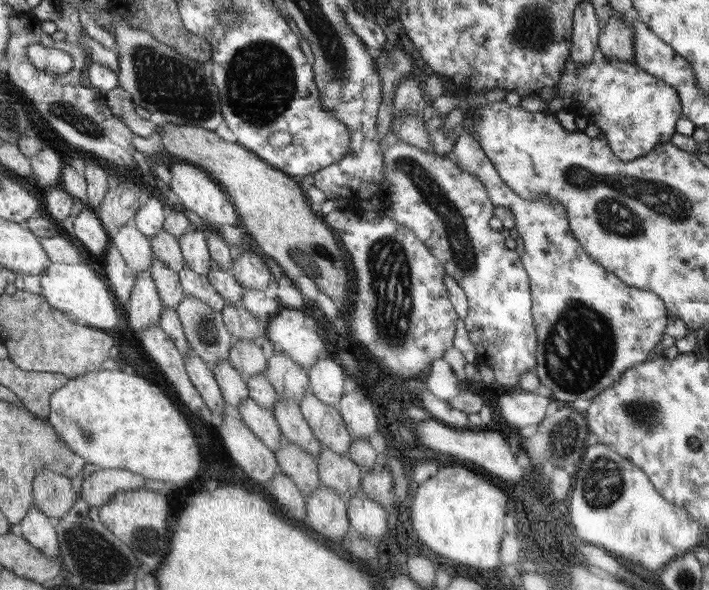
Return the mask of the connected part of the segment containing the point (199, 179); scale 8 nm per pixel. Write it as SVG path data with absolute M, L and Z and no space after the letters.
M174 158L167 159L167 164L172 179L166 189L175 195L181 209L185 212L187 210L196 212L198 218L204 218L207 224L214 224L214 226L224 226L224 224L236 226L238 224L239 214L236 214L237 209L228 193L216 181L212 180L206 171Z

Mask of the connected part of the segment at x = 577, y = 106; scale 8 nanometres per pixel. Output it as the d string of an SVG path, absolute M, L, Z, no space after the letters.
M594 52L594 59L586 65L576 65L568 58L568 67L564 68L564 73L556 86L556 95L570 98L570 105L566 111L574 114L575 117L586 117L600 128L602 136L606 137L611 148L620 160L638 160L639 156L644 156L650 152L656 144L668 143L672 134L677 132L676 122L682 117L682 102L679 94L666 84L663 80L648 75L648 73L636 67L632 61L608 61L602 52Z

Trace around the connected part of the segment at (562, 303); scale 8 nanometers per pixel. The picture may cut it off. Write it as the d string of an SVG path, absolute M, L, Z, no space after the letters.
M462 127L453 151L447 157L460 165L464 172L480 179L488 188L496 206L505 206L514 213L514 235L522 238L523 267L530 276L534 293L534 319L538 330L538 363L534 368L539 381L552 390L551 397L558 402L570 402L576 398L594 399L600 392L618 383L625 371L646 361L648 352L662 340L662 332L670 314L663 299L653 292L640 290L624 284L614 273L608 272L600 263L592 260L582 243L574 238L567 209L555 198L541 196L536 200L524 200L504 184L498 170L485 155L482 145L474 134Z

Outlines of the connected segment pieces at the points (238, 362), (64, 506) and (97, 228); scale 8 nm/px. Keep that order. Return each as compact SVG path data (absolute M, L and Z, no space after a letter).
M236 339L231 348L229 363L244 377L254 376L265 372L267 367L266 356L262 347L254 340Z
M41 470L34 480L34 507L50 520L58 520L72 510L78 500L67 476L51 470Z
M84 207L78 215L70 215L57 225L80 240L92 256L102 256L104 250L107 250L108 234L104 232L103 223L96 212L89 207Z

